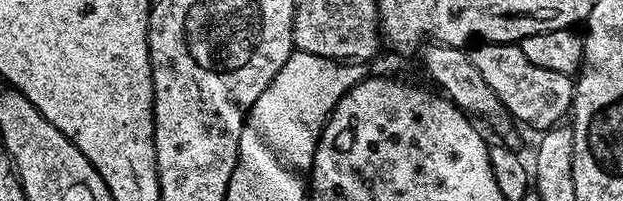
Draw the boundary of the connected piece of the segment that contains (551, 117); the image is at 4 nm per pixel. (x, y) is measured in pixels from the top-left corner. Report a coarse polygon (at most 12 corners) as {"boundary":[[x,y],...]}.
{"boundary":[[518,44],[475,45],[468,60],[507,115],[538,132],[574,105],[575,79]]}

